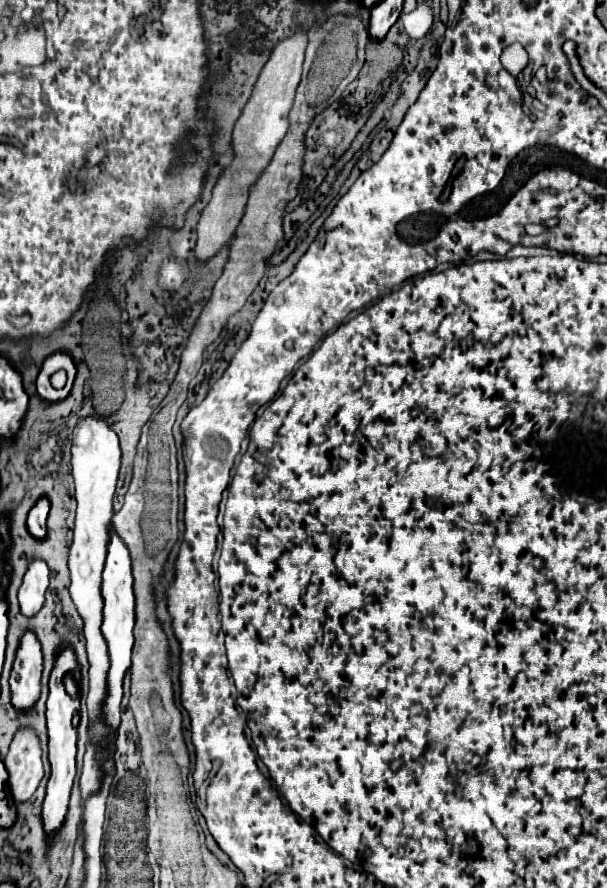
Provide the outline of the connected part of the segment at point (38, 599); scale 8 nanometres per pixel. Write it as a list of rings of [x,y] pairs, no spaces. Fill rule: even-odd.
[[[41,560],[31,562],[19,588],[19,608],[25,618],[33,618],[41,610],[47,586],[49,586],[49,568],[45,566],[45,562]]]

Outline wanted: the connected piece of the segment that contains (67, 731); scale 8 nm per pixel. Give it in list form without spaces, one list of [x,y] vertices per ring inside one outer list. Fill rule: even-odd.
[[[63,648],[59,652],[59,658],[55,662],[55,668],[51,672],[49,680],[49,698],[47,698],[47,736],[49,736],[49,764],[51,764],[51,778],[47,782],[47,794],[41,806],[41,820],[43,820],[43,830],[47,840],[51,840],[59,828],[65,822],[67,810],[69,810],[69,796],[71,796],[71,786],[75,778],[75,752],[77,752],[77,730],[71,726],[71,718],[79,714],[79,700],[73,698],[63,684],[63,678],[69,672],[77,670],[75,654],[71,648]]]

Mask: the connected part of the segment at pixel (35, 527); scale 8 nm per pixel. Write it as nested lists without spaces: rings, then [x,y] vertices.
[[[41,498],[29,512],[29,518],[27,518],[27,528],[29,528],[29,534],[35,538],[35,540],[45,540],[47,536],[47,512],[49,512],[49,502],[47,498]]]

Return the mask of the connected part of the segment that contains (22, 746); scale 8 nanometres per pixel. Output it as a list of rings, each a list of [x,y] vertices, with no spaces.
[[[19,730],[3,760],[9,772],[9,792],[15,804],[27,802],[43,778],[41,746],[33,730]]]

